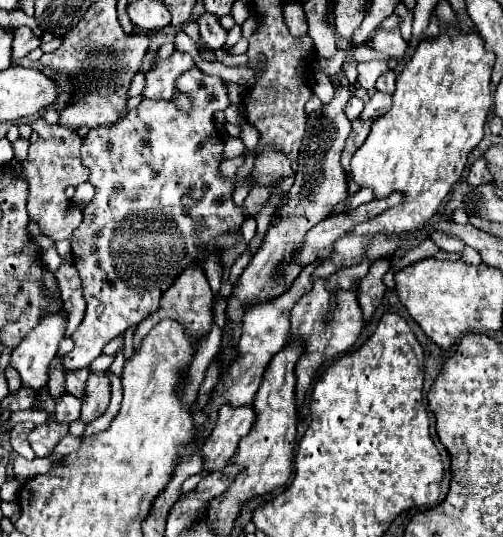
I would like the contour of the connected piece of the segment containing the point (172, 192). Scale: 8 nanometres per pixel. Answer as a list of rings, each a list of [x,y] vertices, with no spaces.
[[[192,67],[190,71],[182,73],[178,79],[176,79],[176,91],[180,93],[186,93],[190,95],[192,99],[192,109],[190,111],[180,111],[174,103],[168,100],[152,100],[144,99],[134,111],[130,111],[124,119],[116,121],[112,127],[96,127],[96,129],[90,129],[90,133],[84,137],[84,147],[82,147],[82,163],[90,169],[90,183],[94,185],[96,189],[96,195],[94,199],[82,209],[82,223],[76,227],[76,231],[72,233],[70,237],[70,245],[72,245],[72,255],[74,255],[74,267],[78,269],[80,273],[80,279],[82,279],[82,293],[84,293],[84,301],[86,301],[86,317],[84,321],[80,323],[80,327],[74,331],[72,335],[72,341],[74,341],[74,349],[62,357],[62,371],[68,373],[68,371],[76,371],[76,369],[84,369],[88,367],[104,349],[104,345],[108,341],[112,341],[114,337],[118,337],[120,333],[124,333],[128,327],[132,325],[138,325],[142,319],[146,319],[150,313],[154,313],[160,305],[160,297],[162,293],[166,291],[168,287],[168,281],[174,281],[184,269],[196,265],[196,267],[202,267],[208,253],[214,251],[216,257],[220,259],[220,253],[222,253],[222,247],[216,243],[216,239],[224,233],[236,233],[240,235],[240,227],[242,223],[256,215],[260,211],[260,207],[256,207],[256,203],[260,203],[260,199],[264,199],[264,195],[268,195],[268,189],[262,187],[262,185],[252,185],[246,201],[242,207],[238,207],[234,201],[232,201],[232,191],[234,191],[234,181],[232,179],[226,179],[220,175],[220,161],[222,161],[222,155],[224,155],[224,145],[222,141],[210,141],[210,137],[216,137],[218,135],[218,129],[214,125],[214,113],[218,109],[226,109],[230,105],[230,99],[228,99],[228,91],[226,91],[226,83],[220,79],[220,77],[208,77],[204,71],[200,71],[198,67]]]

